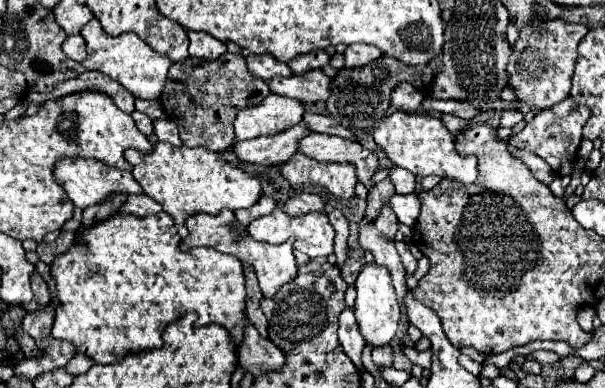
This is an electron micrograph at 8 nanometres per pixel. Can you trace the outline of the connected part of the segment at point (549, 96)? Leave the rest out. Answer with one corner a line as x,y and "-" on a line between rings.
549,20
545,28
523,28
507,64
509,84
515,88
523,104
545,110
569,96
577,44
587,32
587,26
565,24
563,20

